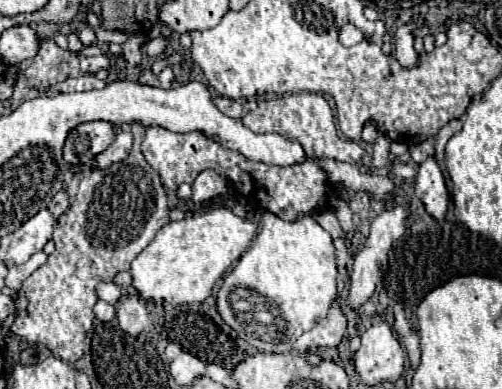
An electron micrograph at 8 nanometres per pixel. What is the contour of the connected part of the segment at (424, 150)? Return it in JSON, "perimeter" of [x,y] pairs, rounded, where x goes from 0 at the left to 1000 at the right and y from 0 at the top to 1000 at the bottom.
{"perimeter":[[[867,350],[855,355],[833,370],[821,370],[817,375],[817,401],[829,422],[841,422],[855,401],[865,404],[867,398]]]}

